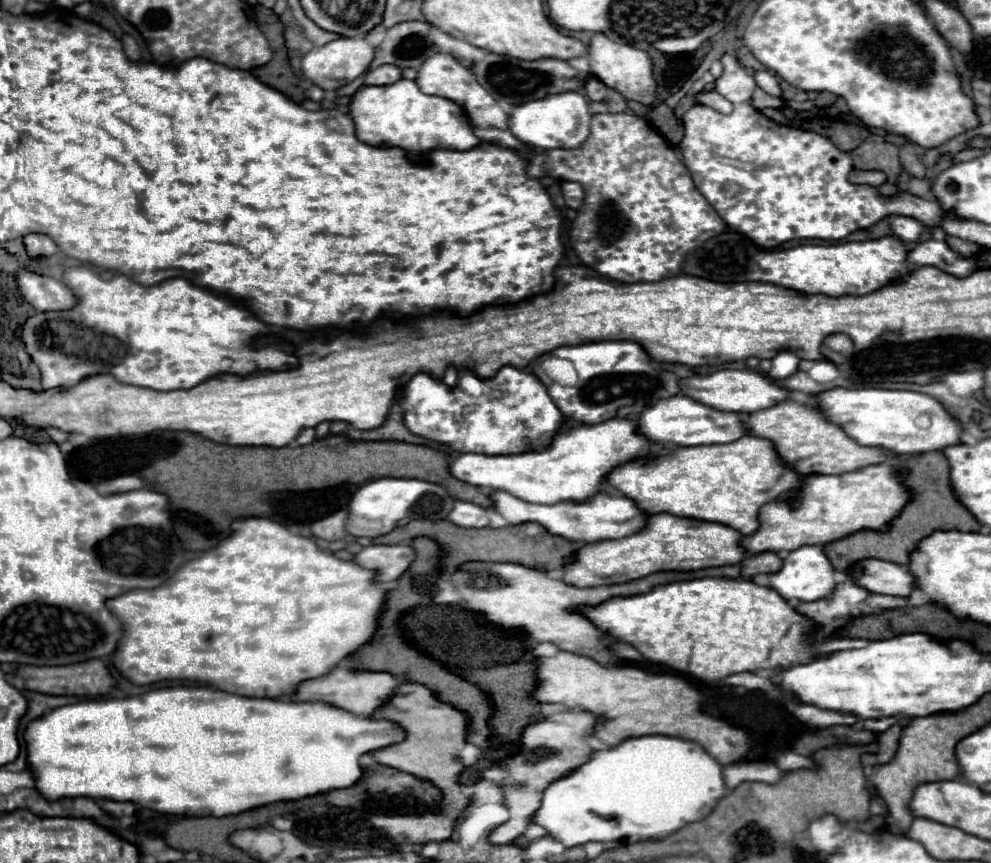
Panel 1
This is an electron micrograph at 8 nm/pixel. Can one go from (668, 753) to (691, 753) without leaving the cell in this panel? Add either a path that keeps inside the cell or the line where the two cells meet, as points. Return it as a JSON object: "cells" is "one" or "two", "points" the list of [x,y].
{"cells":"one","points":[[681,755]]}

